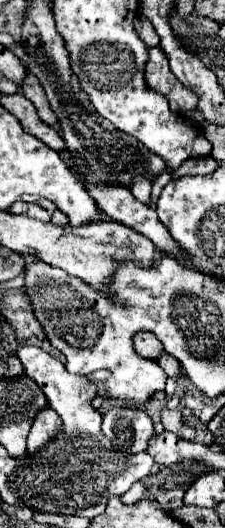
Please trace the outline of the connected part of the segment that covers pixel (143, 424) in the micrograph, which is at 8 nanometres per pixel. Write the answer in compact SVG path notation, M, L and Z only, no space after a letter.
M116 406L104 414L102 420L104 436L126 454L138 454L148 448L150 438L154 438L154 424L144 410L134 410L128 406Z

